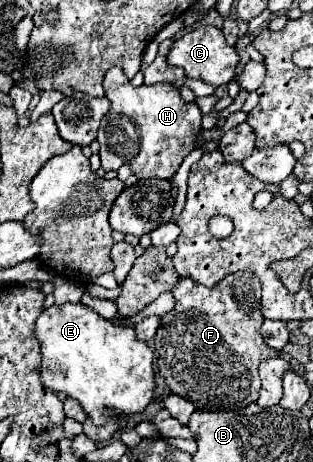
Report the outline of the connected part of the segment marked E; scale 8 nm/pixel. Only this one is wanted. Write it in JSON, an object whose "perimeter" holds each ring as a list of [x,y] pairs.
{"perimeter":[[[77,302],[47,308],[35,324],[35,334],[43,348],[41,382],[53,392],[75,396],[95,426],[107,424],[111,416],[139,414],[153,400],[153,352],[137,340],[133,328],[115,326]]]}

